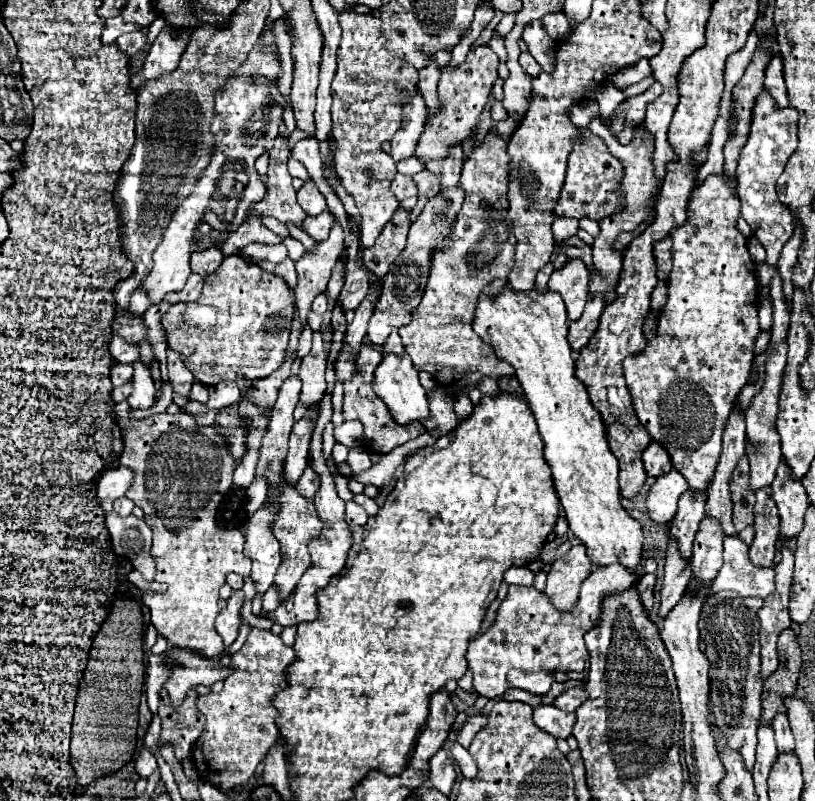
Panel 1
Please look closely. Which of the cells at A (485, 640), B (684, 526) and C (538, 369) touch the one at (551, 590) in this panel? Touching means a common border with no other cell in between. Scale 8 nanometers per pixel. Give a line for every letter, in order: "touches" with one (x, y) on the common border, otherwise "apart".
A: touches (577, 598)
B: apart
C: touches (586, 552)

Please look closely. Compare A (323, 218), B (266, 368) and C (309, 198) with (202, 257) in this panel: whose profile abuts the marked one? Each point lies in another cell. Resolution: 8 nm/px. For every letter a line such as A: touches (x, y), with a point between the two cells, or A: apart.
A: apart
B: touches (216, 269)
C: apart

